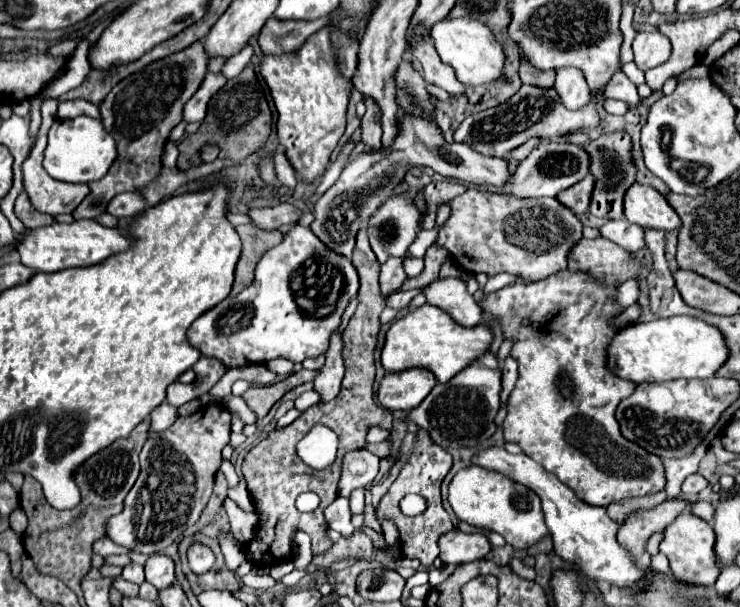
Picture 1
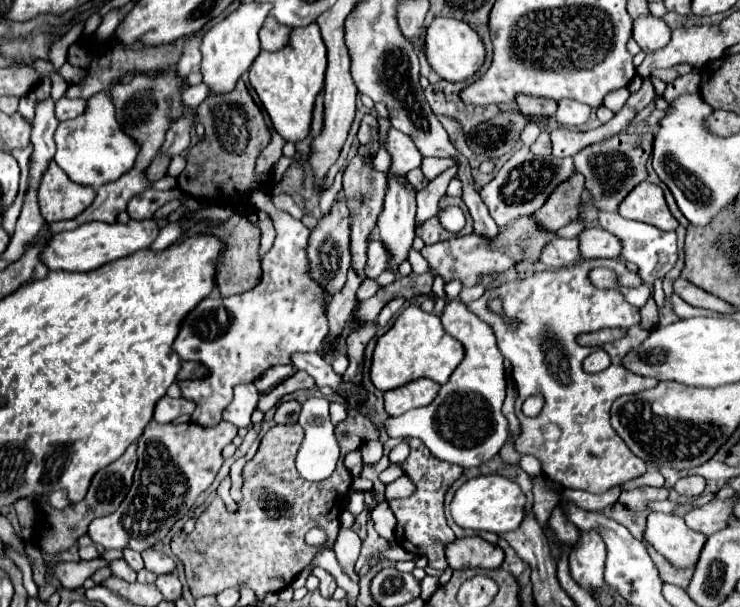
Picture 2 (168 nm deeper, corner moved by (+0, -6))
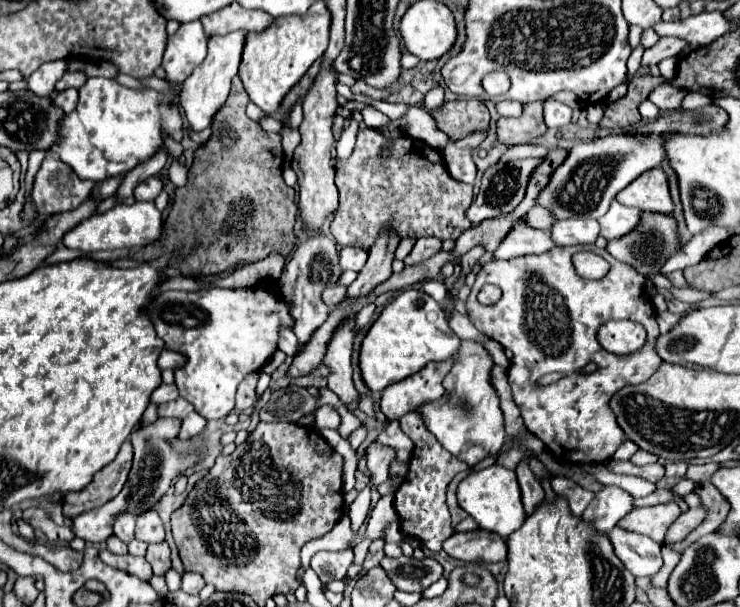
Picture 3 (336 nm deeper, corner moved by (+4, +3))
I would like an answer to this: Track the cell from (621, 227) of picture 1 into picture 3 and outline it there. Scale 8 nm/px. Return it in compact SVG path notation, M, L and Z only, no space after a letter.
M568 218L556 220L552 224L550 238L556 246L576 246L576 244L594 244L598 238L598 221L591 218Z

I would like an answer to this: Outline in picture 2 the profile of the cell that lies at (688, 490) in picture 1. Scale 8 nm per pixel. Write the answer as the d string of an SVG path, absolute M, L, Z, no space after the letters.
M682 477L676 481L674 491L678 491L682 497L688 499L698 499L706 489L706 479L704 477Z

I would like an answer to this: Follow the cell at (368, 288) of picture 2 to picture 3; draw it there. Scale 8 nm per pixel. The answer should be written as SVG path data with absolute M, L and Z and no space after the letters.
M332 286L332 288L324 290L324 302L328 302L328 306L334 308L338 302L342 302L344 290L346 290L346 286Z

